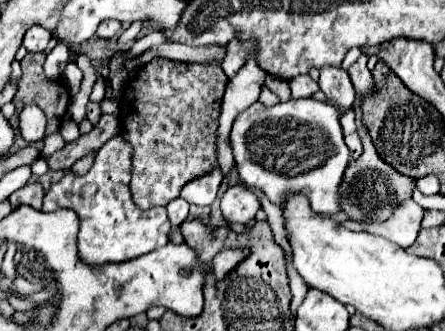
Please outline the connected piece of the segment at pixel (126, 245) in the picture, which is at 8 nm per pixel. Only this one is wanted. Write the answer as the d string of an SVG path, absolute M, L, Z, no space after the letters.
M118 134L100 152L96 152L94 164L86 176L78 178L66 174L60 182L52 184L44 196L42 212L54 212L58 208L70 208L80 218L78 232L78 256L84 264L96 266L106 262L126 262L142 254L148 254L168 244L170 220L166 208L142 210L130 196L130 144Z

